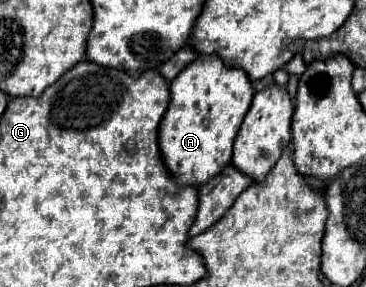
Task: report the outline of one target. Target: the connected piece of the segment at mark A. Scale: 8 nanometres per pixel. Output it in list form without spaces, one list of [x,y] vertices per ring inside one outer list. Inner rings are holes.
[[[203,54],[179,72],[179,76],[171,82],[169,90],[171,90],[171,104],[161,120],[163,134],[159,134],[161,156],[171,176],[179,184],[195,184],[195,186],[207,184],[215,174],[219,174],[219,170],[223,170],[227,162],[231,162],[235,136],[253,100],[251,80],[241,68],[227,68],[217,54]]]

